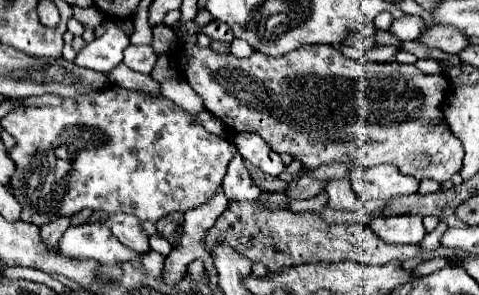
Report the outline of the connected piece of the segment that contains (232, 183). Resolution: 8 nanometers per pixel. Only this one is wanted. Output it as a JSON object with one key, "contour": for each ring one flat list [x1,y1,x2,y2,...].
{"contour":[[235,146,235,156,229,162,229,168,227,168,227,174,223,178,222,186,225,186,225,190,227,190,229,202,256,200,261,194,261,192,256,192,256,186,248,186,243,156,237,152,237,146]]}

